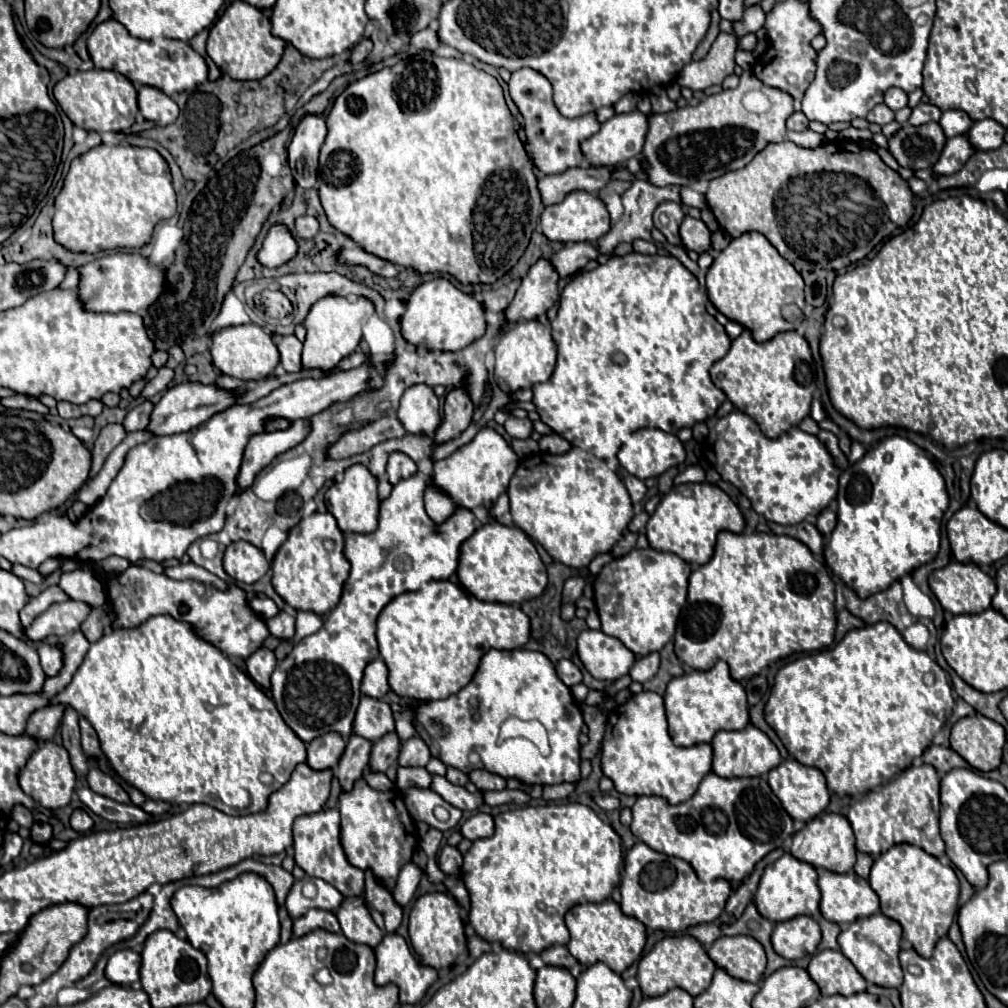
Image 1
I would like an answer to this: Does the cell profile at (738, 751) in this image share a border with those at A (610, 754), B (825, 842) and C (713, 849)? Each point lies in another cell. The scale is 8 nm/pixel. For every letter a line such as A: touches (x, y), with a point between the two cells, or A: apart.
A: touches (712, 755)
B: apart
C: touches (737, 777)

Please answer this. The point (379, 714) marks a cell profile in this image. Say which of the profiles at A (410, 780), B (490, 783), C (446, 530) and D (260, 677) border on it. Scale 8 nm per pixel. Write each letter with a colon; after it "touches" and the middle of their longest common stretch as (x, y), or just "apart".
A: apart
B: apart
C: touches (354, 714)
D: apart

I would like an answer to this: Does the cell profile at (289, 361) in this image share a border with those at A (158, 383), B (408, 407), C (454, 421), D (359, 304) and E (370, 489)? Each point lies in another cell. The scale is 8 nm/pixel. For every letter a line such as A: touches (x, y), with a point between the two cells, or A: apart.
A: apart
B: apart
C: apart
D: touches (301, 355)
E: apart

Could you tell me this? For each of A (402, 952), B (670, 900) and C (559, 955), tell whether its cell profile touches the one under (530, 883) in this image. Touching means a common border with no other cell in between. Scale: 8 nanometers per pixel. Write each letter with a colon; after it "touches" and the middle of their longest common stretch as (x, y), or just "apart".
A: apart
B: touches (621, 869)
C: touches (553, 945)

